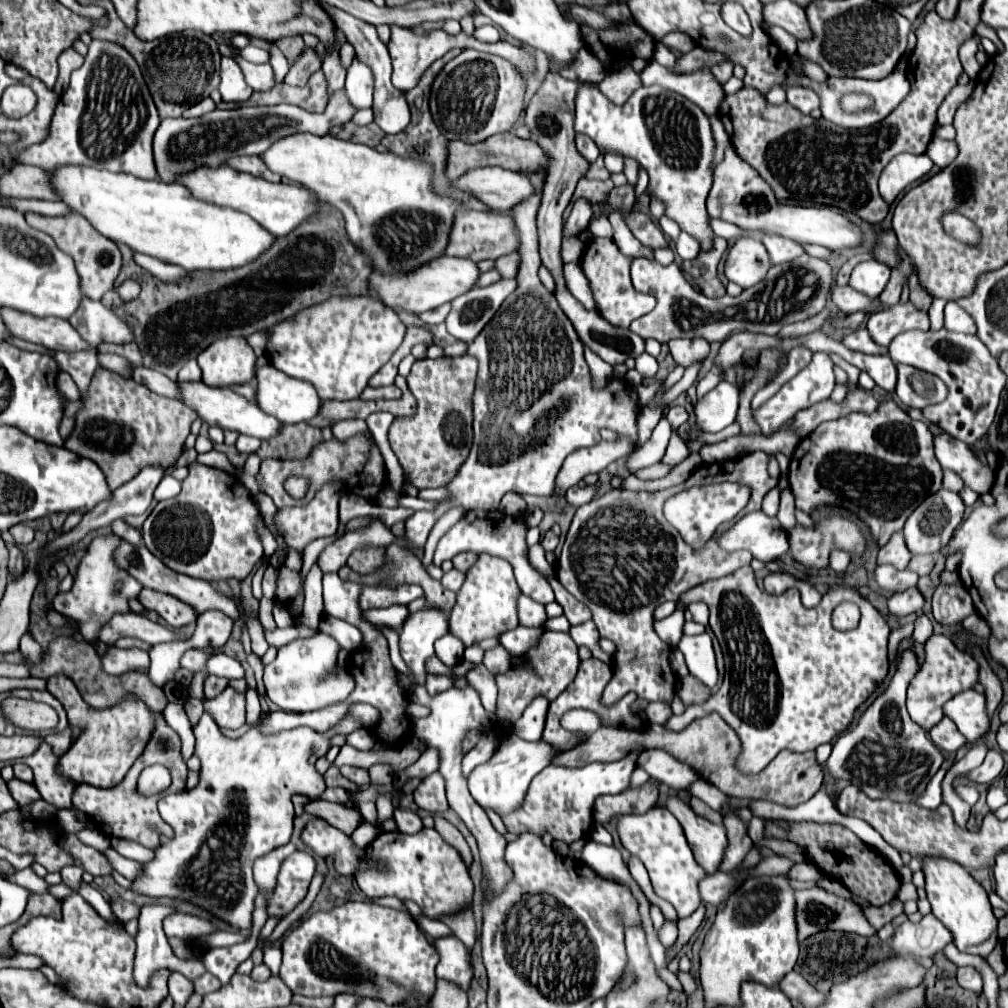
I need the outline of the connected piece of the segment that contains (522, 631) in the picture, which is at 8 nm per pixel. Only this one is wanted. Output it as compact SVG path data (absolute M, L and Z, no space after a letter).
M518 626L514 630L508 630L506 634L500 636L500 644L512 654L512 656L526 656L532 648L538 646L538 640L542 638L544 630L542 628L526 628Z

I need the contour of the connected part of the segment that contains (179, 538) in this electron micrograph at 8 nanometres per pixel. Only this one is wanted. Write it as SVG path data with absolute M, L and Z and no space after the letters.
M192 462L188 466L188 476L182 480L182 492L172 500L156 504L156 508L144 522L142 538L146 548L150 548L152 554L156 554L166 566L170 566L176 572L208 582L218 582L226 578L244 580L256 566L256 562L260 562L260 558L264 556L260 538L254 532L258 516L260 512L256 502L250 498L250 494L246 494L246 488L240 484L236 476L230 476L218 468L204 466L200 462Z

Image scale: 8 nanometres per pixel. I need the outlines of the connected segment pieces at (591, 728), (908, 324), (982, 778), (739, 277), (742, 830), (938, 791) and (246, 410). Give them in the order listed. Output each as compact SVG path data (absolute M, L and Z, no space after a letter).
M570 710L561 717L560 723L569 731L581 731L587 736L594 733L602 726L602 720L598 714L590 710Z
M910 300L908 302L898 302L896 306L884 308L868 318L866 324L870 336L874 342L880 346L888 346L896 334L906 332L906 330L928 330L928 314L920 312Z
M988 750L986 760L978 768L966 774L960 774L958 778L966 778L968 782L974 782L974 784L990 784L1002 772L1002 766L1004 766L1002 754L998 750Z
M744 236L744 238L738 238L728 248L726 278L730 282L736 282L742 288L750 288L762 282L770 268L772 268L770 256L760 238Z
M732 812L724 814L724 828L728 836L728 846L726 846L726 854L722 858L720 870L730 872L730 870L736 870L736 866L740 866L740 862L752 850L752 840L746 832L746 824L740 822Z
M936 772L936 776L930 780L926 792L918 798L918 804L926 806L926 808L938 808L942 804L942 780L944 780L946 772Z
M178 382L178 390L180 390L180 396L182 396L180 402L184 406L192 408L208 426L218 426L220 424L224 430L236 430L240 434L256 436L260 440L272 438L280 432L282 424L274 416L268 416L254 402L248 402L246 398L232 392L230 388L216 388L216 386L204 384L204 382Z

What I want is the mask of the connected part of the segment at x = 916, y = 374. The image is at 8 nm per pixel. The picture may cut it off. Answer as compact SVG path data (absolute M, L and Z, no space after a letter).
M898 364L896 396L908 408L926 408L946 398L946 386L938 376L922 372L908 364Z

